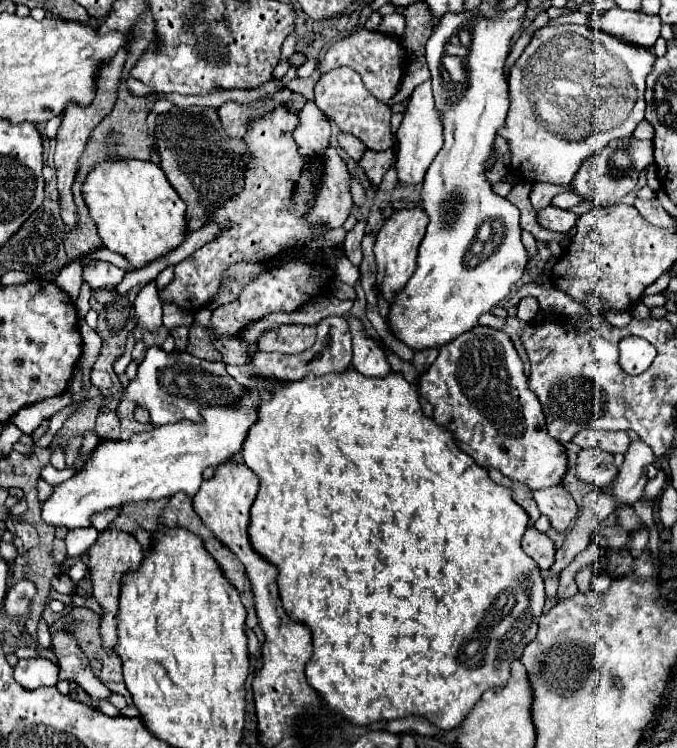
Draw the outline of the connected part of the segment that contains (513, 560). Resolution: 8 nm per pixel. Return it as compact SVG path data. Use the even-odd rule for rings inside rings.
M349 367L343 373L327 373L323 377L309 373L301 381L277 383L273 391L263 387L259 393L259 419L249 429L241 451L245 465L257 473L261 483L251 507L249 537L257 553L273 561L279 569L279 593L285 611L291 619L309 625L313 633L313 655L305 668L309 685L321 693L333 713L341 713L355 725L425 715L445 731L459 727L487 689L507 683L511 661L519 659L523 649L537 637L537 619L545 605L545 583L537 563L521 549L521 537L529 525L527 511L513 501L511 489L491 481L487 469L479 467L473 457L457 447L449 429L423 413L417 387L401 373L391 371L385 377L365 377Z

